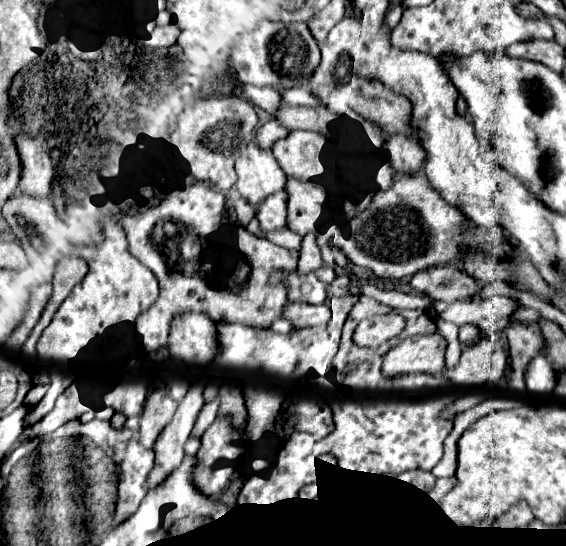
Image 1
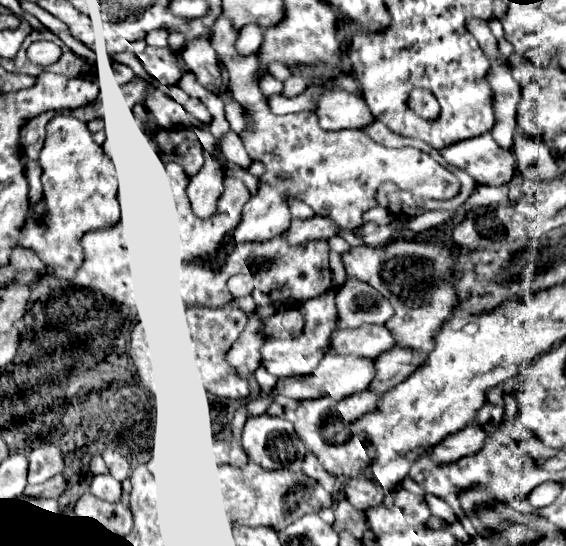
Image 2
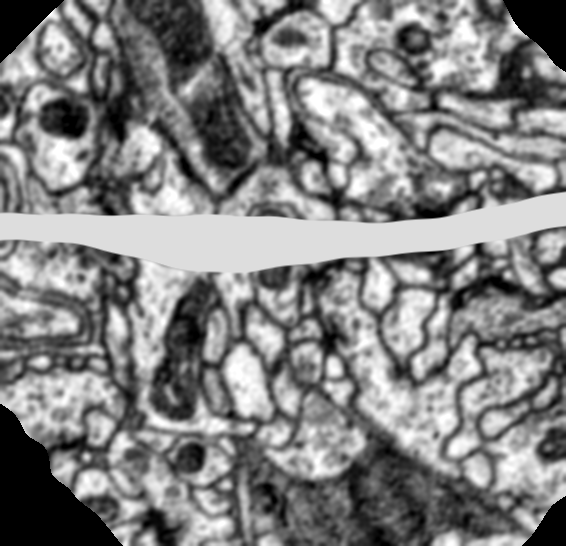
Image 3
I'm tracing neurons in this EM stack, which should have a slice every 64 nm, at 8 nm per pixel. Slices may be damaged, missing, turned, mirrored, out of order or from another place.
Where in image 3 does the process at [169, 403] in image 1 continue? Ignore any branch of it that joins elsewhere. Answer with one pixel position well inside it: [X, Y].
[550, 242]

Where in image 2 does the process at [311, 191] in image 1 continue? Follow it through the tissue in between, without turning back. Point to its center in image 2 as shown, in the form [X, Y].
[322, 318]

